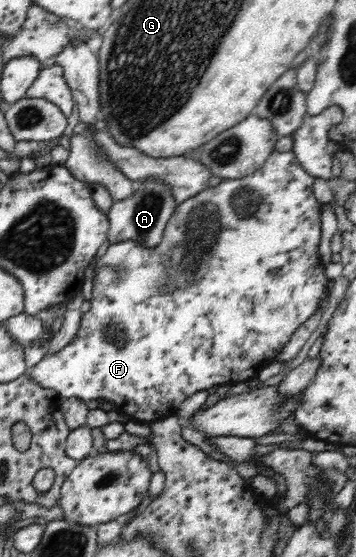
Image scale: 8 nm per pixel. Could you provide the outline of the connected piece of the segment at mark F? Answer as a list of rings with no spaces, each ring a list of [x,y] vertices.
[[[288,150],[287,152],[272,152],[266,161],[262,164],[261,169],[258,169],[252,175],[244,177],[242,179],[228,179],[222,180],[220,183],[213,187],[204,188],[200,193],[186,199],[186,201],[180,203],[176,206],[169,222],[166,224],[164,237],[162,243],[156,247],[156,249],[144,249],[140,247],[135,241],[122,241],[116,245],[108,246],[104,255],[97,260],[95,269],[93,271],[93,288],[92,288],[92,297],[89,300],[91,303],[90,310],[82,315],[82,319],[79,325],[79,330],[76,335],[72,338],[72,341],[58,353],[54,355],[48,355],[42,358],[38,363],[33,367],[26,369],[25,374],[26,378],[30,381],[34,381],[34,384],[40,386],[42,389],[53,390],[58,394],[59,397],[63,398],[80,398],[86,401],[90,399],[97,399],[102,401],[110,401],[114,406],[114,411],[118,411],[122,414],[131,416],[131,419],[138,422],[152,423],[157,422],[160,419],[164,419],[168,416],[176,414],[176,408],[189,396],[192,394],[210,389],[214,386],[233,386],[238,388],[243,382],[248,379],[258,377],[262,367],[270,364],[271,362],[276,361],[278,352],[285,346],[285,343],[289,340],[289,337],[293,334],[294,330],[297,330],[303,323],[306,323],[310,317],[316,315],[316,311],[322,307],[322,303],[331,296],[329,279],[326,278],[324,274],[324,268],[322,267],[322,262],[318,257],[318,240],[320,239],[320,207],[321,203],[314,196],[314,180],[312,176],[306,174],[302,167],[298,165],[295,155]]]

